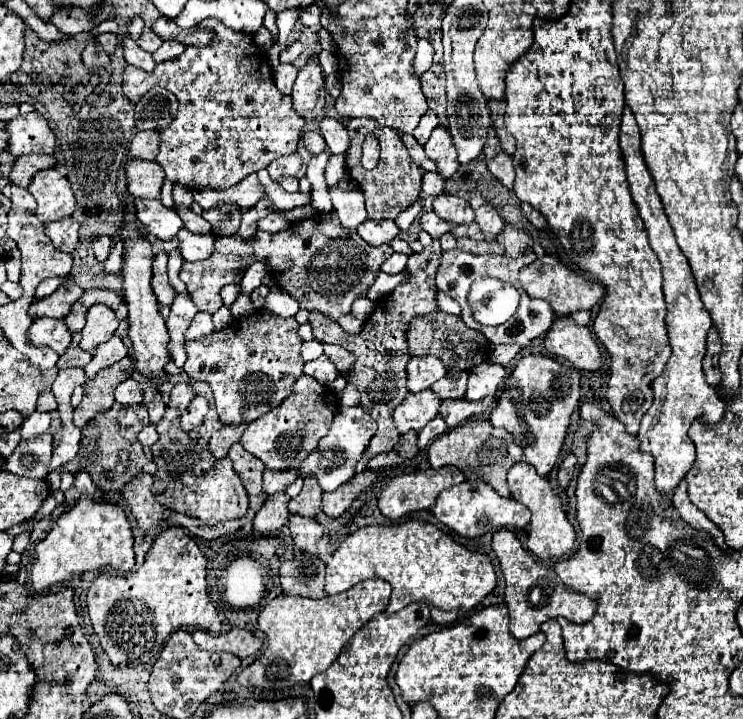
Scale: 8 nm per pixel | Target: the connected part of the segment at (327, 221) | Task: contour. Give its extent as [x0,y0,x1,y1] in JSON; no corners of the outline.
[179,213,393,319]

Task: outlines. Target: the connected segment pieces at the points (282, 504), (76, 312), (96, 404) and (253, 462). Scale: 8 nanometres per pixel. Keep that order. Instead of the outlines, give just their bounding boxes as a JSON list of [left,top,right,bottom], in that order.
[[253,493,289,533],[65,301,87,333],[75,357,133,429],[229,443,265,495]]

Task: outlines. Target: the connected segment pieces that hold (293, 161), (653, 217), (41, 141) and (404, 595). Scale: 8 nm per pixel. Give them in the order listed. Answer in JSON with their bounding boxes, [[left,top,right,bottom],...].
[[267,153,301,179],[621,107,723,501],[7,111,55,157],[325,521,497,625]]

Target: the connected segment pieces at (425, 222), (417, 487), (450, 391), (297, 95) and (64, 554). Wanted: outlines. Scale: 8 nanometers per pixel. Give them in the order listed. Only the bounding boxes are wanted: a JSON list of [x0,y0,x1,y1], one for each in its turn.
[[419,211,457,239],[379,467,465,519],[431,369,467,399],[293,59,325,121],[31,495,135,591]]

